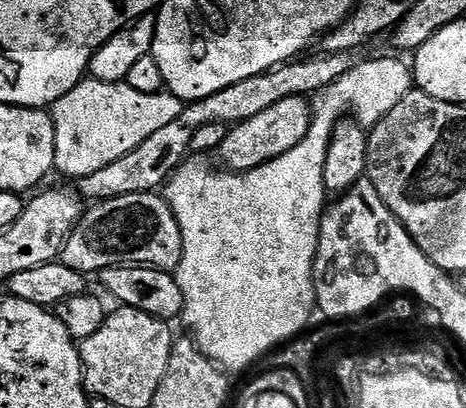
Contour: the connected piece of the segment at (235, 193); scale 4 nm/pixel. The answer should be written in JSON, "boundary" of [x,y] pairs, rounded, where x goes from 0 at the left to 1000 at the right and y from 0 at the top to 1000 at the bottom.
{"boundary":[[[794,145],[788,154],[777,150],[762,152],[758,169],[747,179],[738,179],[738,189],[730,189],[712,208],[704,208],[693,223],[682,225],[670,243],[670,294],[661,326],[652,336],[652,346],[644,346],[644,355],[635,355],[635,365],[618,365],[618,375],[609,375],[601,385],[592,385],[584,395],[575,395],[567,404],[558,404],[539,419],[513,419],[509,424],[487,424],[483,417],[466,414],[451,429],[451,439],[399,439],[397,417],[384,414],[365,431],[365,441],[356,446],[352,461],[352,485],[356,500],[369,512],[369,522],[378,532],[378,542],[386,551],[386,571],[391,574],[391,627],[386,630],[386,650],[378,667],[378,681],[391,725],[395,728],[395,748],[391,750],[388,789],[399,789],[408,799],[406,819],[412,824],[427,855],[457,880],[470,900],[487,912],[519,909],[526,900],[536,900],[545,887],[560,882],[564,875],[582,868],[590,855],[624,838],[633,826],[650,819],[657,789],[665,782],[665,770],[676,770],[678,745],[674,738],[674,632],[678,630],[678,610],[682,608],[682,556],[691,547],[695,510],[704,498],[700,475],[700,456],[695,453],[695,385],[704,385],[704,346],[712,336],[712,316],[745,287],[758,287],[788,316],[800,316],[824,284],[841,277],[841,267],[850,267],[850,257],[858,257],[858,248],[884,218],[884,174],[878,162],[871,164],[854,145]]]}

